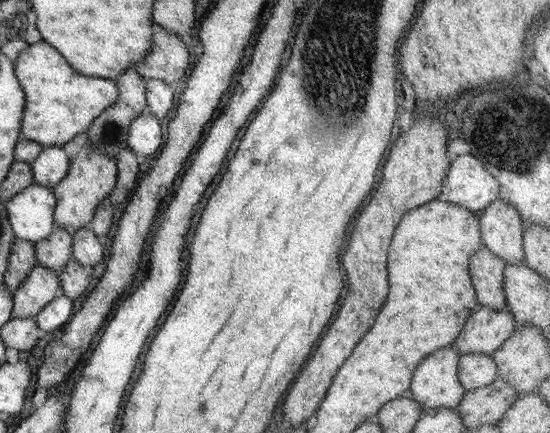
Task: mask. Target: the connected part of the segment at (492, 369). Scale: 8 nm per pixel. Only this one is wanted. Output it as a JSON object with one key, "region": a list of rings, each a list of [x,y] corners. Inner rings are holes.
{"region":[[[468,353],[458,361],[458,380],[466,391],[486,387],[498,378],[498,368],[490,354]]]}

